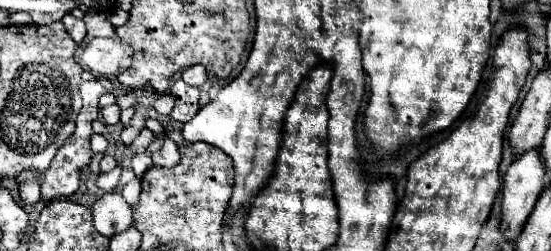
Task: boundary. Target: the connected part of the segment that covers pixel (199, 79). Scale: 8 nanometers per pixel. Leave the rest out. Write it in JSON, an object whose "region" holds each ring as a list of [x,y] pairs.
{"region":[[[195,66],[193,70],[183,70],[181,74],[183,82],[187,82],[189,86],[201,86],[207,80],[207,70],[203,70],[201,66]]]}

